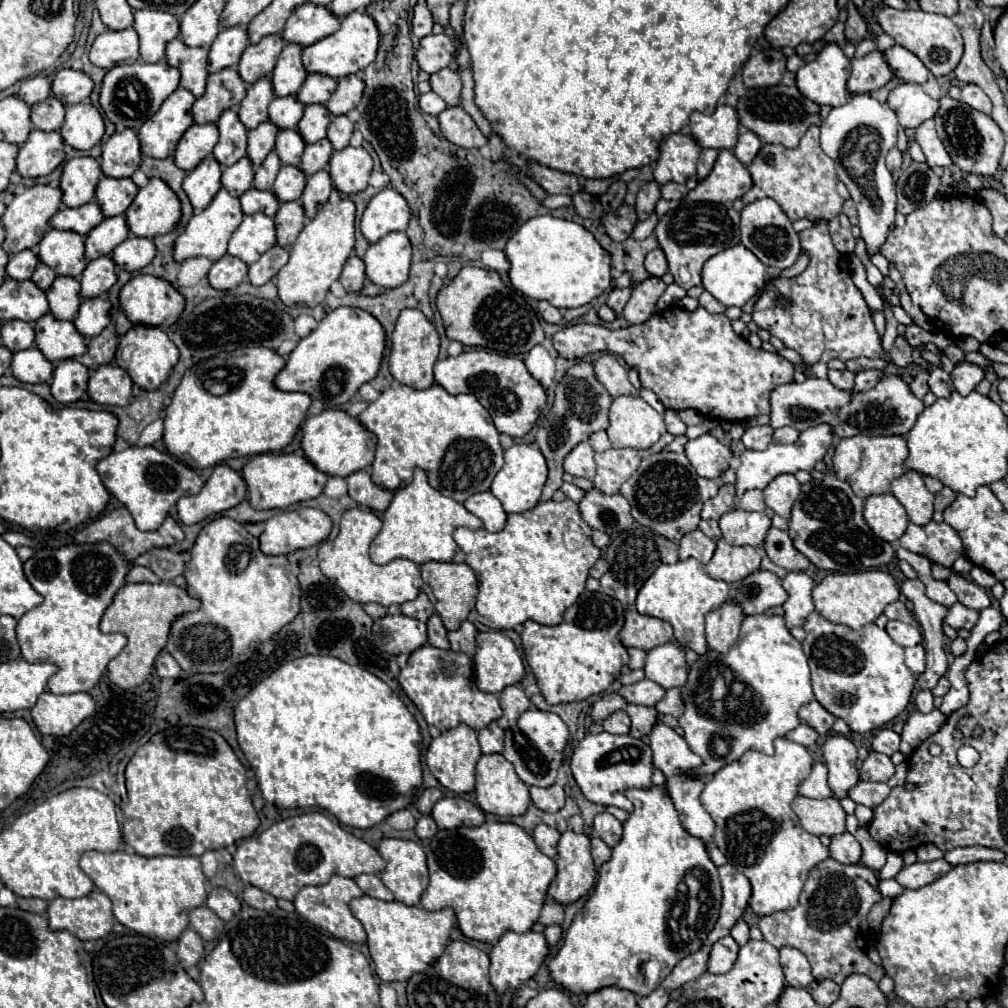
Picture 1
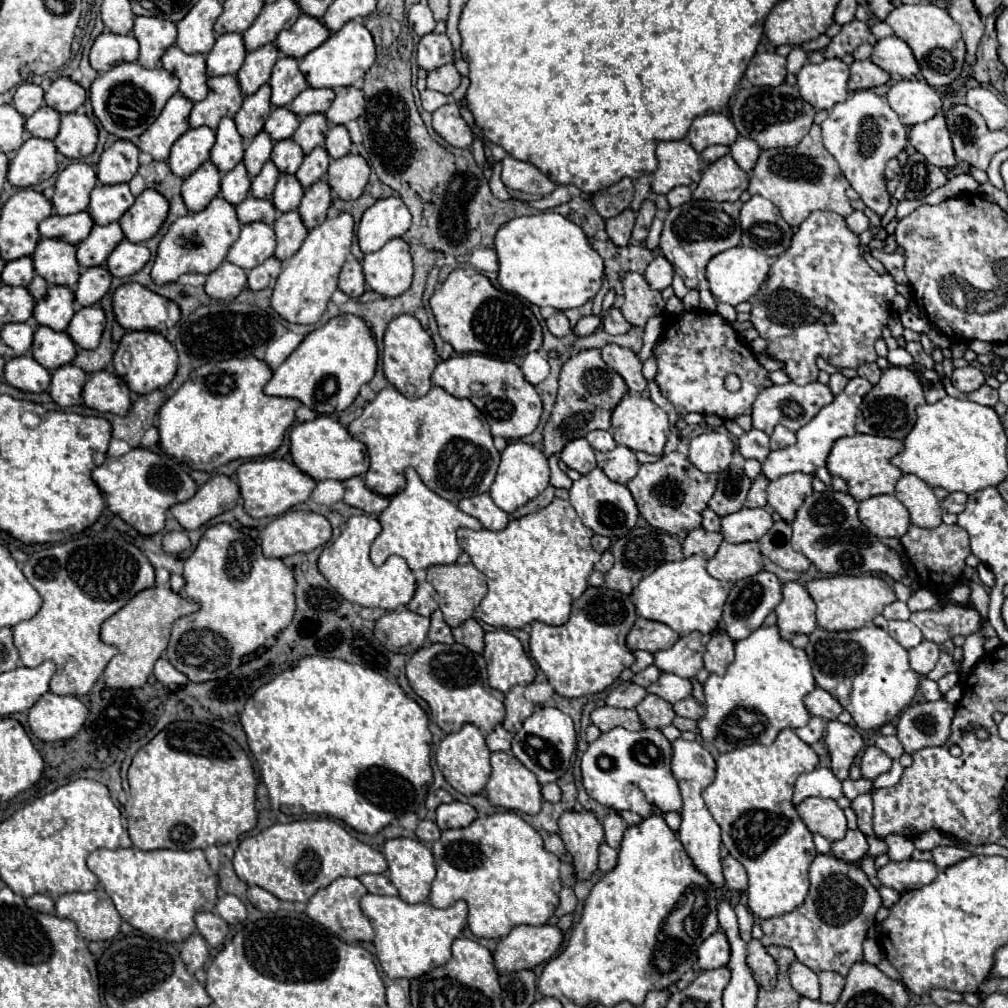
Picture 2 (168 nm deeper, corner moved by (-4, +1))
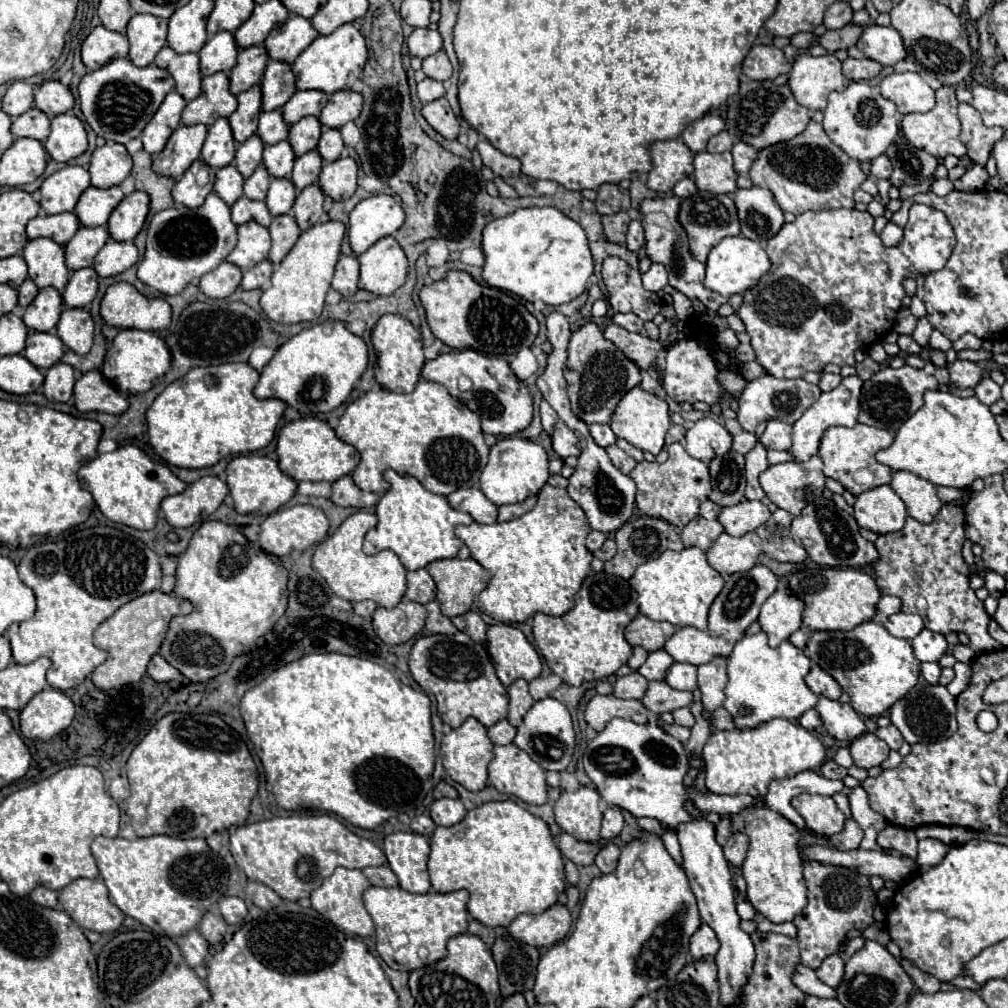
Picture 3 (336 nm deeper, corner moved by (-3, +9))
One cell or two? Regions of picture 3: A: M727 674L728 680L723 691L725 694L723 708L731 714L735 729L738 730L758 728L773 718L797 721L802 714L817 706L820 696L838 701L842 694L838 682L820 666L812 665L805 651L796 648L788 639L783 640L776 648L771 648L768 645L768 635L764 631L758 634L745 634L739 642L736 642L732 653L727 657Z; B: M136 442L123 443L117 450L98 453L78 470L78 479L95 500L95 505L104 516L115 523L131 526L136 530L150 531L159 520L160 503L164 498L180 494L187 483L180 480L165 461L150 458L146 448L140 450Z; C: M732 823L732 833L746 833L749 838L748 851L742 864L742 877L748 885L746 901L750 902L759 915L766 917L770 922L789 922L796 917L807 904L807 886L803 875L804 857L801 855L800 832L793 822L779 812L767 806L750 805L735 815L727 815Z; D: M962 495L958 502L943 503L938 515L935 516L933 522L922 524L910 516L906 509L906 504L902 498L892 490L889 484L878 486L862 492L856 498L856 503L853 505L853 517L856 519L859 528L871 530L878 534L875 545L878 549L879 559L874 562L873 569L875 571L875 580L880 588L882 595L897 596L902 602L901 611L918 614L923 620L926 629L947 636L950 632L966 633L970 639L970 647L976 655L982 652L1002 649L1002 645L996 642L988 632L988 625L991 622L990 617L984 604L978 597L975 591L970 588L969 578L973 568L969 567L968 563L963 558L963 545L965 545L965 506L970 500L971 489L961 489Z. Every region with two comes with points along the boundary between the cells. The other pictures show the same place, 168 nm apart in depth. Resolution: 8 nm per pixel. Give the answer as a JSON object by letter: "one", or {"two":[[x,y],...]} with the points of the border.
{"A":{"two":[[812,665],[805,674],[804,681],[818,697]]},"B":"one","C":"one","D":{"two":[[909,515],[900,529],[879,535]]}}

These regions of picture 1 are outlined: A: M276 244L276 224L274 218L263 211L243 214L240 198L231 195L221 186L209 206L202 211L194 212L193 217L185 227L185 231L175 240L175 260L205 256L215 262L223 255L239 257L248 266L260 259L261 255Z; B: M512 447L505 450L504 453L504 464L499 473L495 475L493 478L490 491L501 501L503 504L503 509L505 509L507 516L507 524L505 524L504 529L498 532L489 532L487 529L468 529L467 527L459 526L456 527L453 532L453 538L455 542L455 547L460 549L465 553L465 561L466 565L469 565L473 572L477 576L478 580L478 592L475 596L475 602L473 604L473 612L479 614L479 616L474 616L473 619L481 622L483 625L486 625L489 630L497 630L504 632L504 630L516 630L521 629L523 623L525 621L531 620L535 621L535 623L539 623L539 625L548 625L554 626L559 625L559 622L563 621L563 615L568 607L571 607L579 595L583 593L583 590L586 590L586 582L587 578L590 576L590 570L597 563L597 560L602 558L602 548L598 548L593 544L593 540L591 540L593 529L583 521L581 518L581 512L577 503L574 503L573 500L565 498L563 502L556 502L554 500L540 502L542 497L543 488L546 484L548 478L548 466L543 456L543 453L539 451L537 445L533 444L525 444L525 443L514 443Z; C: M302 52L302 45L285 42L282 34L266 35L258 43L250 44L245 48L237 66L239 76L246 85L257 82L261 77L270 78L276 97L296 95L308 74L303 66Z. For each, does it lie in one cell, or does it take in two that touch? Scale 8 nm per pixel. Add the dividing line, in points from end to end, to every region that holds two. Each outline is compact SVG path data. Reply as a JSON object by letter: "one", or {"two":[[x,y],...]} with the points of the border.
{"A":{"two":[[244,214],[242,220],[227,241],[227,253]]},"B":{"two":[[540,502],[527,510],[508,514]]},"C":{"two":[[286,42],[278,54],[272,72],[269,75],[270,77]]}}

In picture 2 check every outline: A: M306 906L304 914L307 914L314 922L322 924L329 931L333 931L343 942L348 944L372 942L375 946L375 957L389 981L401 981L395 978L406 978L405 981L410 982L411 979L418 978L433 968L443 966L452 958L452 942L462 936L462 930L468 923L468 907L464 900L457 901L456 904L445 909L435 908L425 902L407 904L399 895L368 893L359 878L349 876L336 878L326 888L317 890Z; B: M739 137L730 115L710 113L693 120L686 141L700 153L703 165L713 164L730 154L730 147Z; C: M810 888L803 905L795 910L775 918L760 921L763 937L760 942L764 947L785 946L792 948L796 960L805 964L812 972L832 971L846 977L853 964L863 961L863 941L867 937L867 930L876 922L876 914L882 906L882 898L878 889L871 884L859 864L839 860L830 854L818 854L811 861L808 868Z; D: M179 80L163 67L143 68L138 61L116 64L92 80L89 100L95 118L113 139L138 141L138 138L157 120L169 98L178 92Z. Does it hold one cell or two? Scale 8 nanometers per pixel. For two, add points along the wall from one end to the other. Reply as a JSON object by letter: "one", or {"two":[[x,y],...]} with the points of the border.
{"A":{"two":[[367,893],[360,899],[359,906],[373,930],[372,941]]},"B":{"two":[[729,147],[722,144],[709,145],[700,153]]},"C":"one","D":"one"}

